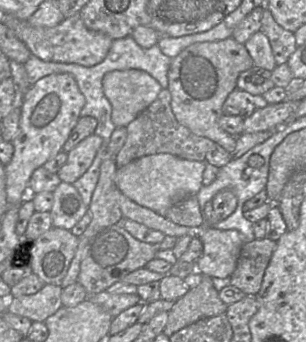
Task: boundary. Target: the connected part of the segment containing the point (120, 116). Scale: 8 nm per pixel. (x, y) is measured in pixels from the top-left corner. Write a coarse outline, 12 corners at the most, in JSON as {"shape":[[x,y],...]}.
{"shape":[[140,69],[103,78],[116,127],[157,99],[159,82]]}

